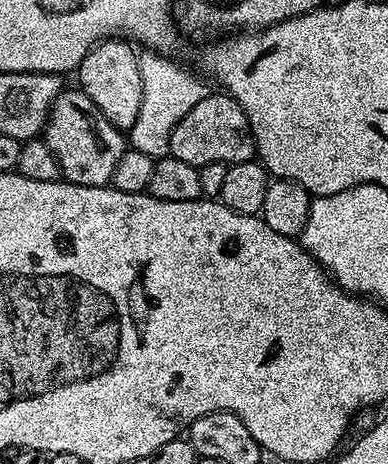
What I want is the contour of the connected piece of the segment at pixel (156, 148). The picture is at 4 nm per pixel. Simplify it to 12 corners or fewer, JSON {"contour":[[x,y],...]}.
{"contour":[[139,54],[142,107],[131,148],[169,156],[170,135],[214,91],[203,76]]}

